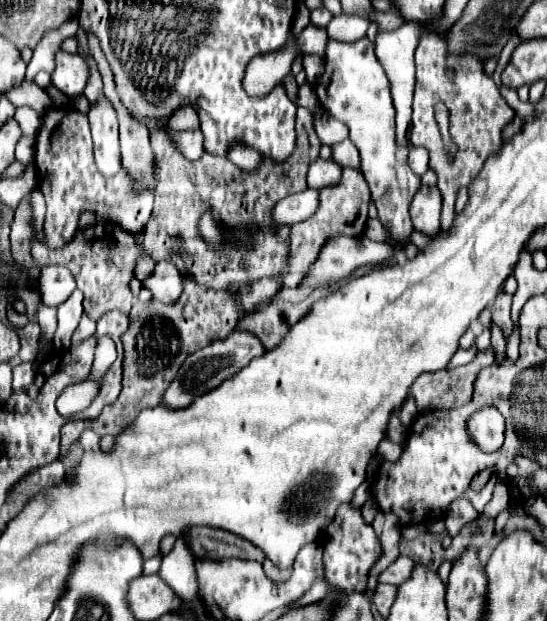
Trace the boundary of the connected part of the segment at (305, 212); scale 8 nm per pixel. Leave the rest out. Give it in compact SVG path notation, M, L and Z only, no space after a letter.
M306 189L304 193L290 195L280 201L274 209L274 225L294 225L298 221L304 221L312 217L320 203L320 191L318 189Z

